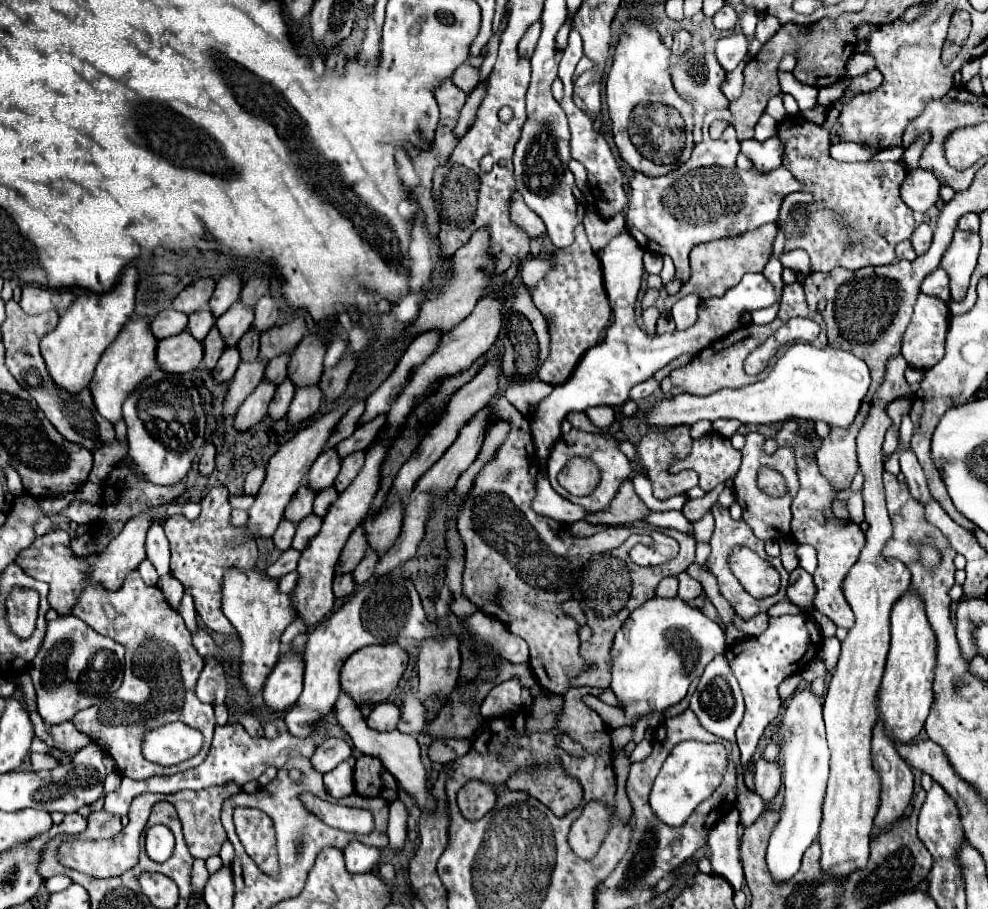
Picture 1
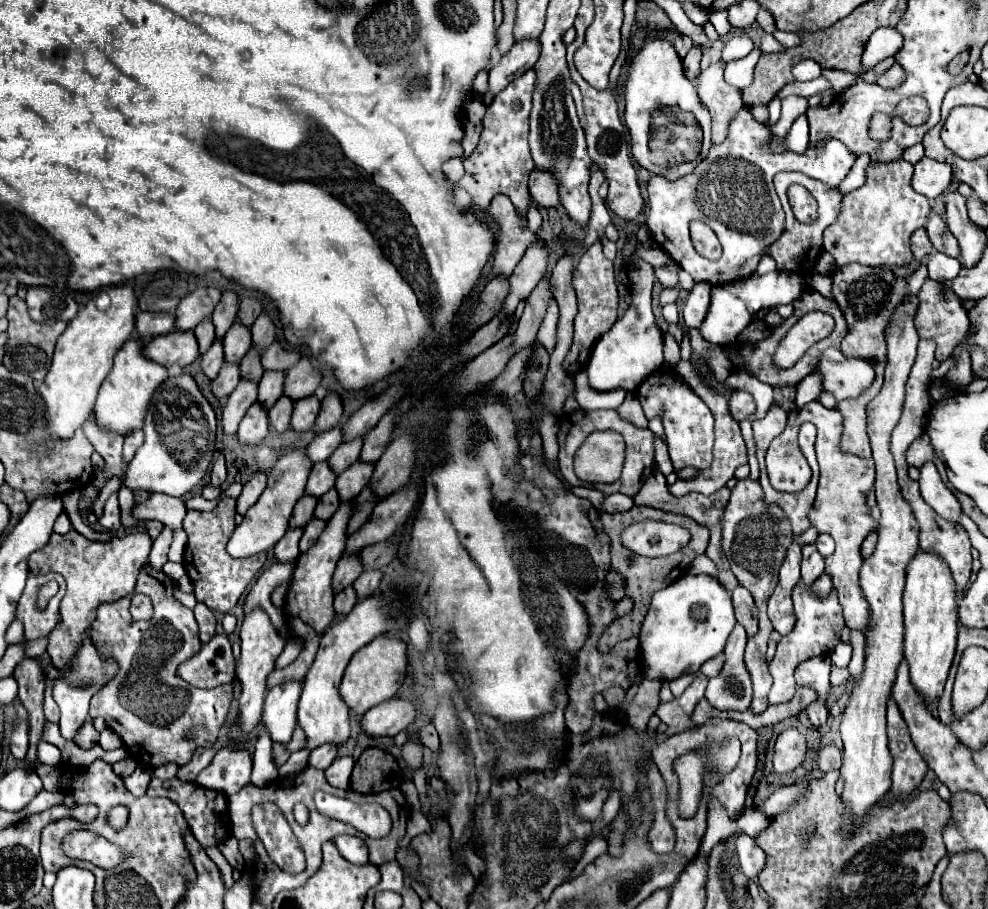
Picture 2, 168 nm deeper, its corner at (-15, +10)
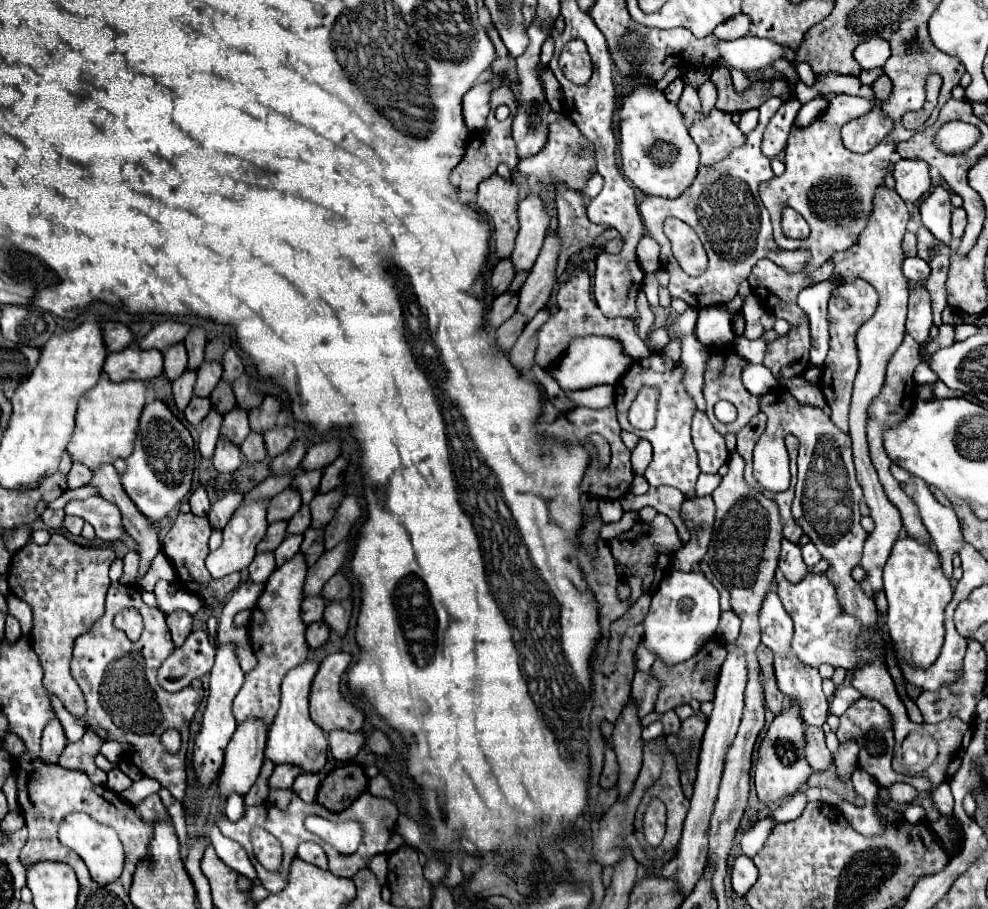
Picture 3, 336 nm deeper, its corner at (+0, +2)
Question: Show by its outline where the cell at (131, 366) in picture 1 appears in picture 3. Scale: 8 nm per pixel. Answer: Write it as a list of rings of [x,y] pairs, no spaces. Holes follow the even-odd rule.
[[[105,374],[99,378],[95,388],[91,388],[77,408],[77,422],[67,452],[73,462],[87,466],[95,472],[101,464],[113,464],[117,458],[129,458],[133,452],[133,440],[137,438],[139,416],[147,402],[147,388],[141,380],[111,382]]]

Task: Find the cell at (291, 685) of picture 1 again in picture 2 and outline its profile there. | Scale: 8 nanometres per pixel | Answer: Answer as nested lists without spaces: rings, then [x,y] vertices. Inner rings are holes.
[[[288,680],[268,690],[264,700],[262,722],[274,742],[288,744],[296,728],[296,708],[302,692],[302,682]]]

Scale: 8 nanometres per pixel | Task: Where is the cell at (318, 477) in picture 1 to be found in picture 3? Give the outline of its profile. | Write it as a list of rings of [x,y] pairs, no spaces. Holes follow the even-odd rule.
[[[285,488],[277,496],[269,500],[267,506],[267,522],[277,522],[277,520],[289,520],[301,506],[301,496],[295,492],[295,488]]]

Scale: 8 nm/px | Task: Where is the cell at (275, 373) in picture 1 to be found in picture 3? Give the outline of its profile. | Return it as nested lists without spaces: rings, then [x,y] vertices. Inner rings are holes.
[[[231,410],[229,414],[223,416],[223,424],[221,424],[221,436],[231,440],[235,446],[239,446],[247,434],[249,434],[249,420],[247,420],[247,412],[243,410]]]

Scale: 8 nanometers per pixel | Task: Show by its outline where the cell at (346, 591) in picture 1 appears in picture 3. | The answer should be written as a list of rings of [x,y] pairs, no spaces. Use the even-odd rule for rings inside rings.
[[[315,622],[315,624],[309,624],[307,626],[307,632],[305,632],[305,640],[307,640],[307,646],[311,650],[315,648],[321,648],[329,638],[329,628],[323,624],[323,622]]]

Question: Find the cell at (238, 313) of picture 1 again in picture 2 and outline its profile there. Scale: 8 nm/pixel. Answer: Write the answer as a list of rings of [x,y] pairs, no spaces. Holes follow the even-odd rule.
[[[234,322],[234,326],[224,336],[224,360],[226,362],[240,362],[244,354],[252,346],[250,328],[242,322]]]

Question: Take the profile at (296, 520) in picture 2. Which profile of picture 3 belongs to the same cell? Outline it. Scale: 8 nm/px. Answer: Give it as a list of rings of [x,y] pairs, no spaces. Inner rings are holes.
[[[287,522],[269,524],[263,542],[259,542],[259,546],[257,546],[257,552],[273,552],[285,538],[285,526],[287,526]]]

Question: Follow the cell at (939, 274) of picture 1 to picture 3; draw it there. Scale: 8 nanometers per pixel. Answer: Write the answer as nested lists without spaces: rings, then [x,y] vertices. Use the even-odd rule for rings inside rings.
[[[919,256],[905,258],[905,262],[903,262],[903,274],[905,274],[907,280],[923,282],[929,276],[929,264],[925,260],[921,260]]]

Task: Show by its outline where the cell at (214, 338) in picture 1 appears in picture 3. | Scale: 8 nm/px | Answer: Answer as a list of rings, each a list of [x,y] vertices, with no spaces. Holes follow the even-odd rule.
[[[185,372],[181,374],[181,378],[177,378],[173,382],[173,400],[179,412],[185,410],[185,406],[189,404],[189,400],[193,398],[193,386],[195,386],[197,374],[195,372]]]

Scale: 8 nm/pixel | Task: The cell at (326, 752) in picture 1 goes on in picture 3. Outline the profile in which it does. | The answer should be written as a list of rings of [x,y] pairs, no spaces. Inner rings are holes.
[[[291,764],[275,766],[273,774],[269,776],[269,788],[289,788],[299,774],[301,770],[297,766],[291,766]]]

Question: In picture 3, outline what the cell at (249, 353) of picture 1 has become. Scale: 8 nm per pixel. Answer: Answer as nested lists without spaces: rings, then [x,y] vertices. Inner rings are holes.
[[[219,382],[215,386],[215,390],[209,394],[209,400],[213,410],[217,410],[219,414],[227,414],[235,408],[235,396],[233,396],[231,384],[225,384],[225,382]]]

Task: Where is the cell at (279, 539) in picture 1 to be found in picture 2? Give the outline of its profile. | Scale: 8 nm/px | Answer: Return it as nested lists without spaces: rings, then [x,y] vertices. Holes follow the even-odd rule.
[[[288,528],[288,532],[282,536],[282,540],[274,546],[274,554],[276,560],[280,562],[288,562],[288,560],[296,560],[300,550],[298,550],[298,542],[302,536],[302,528]]]

